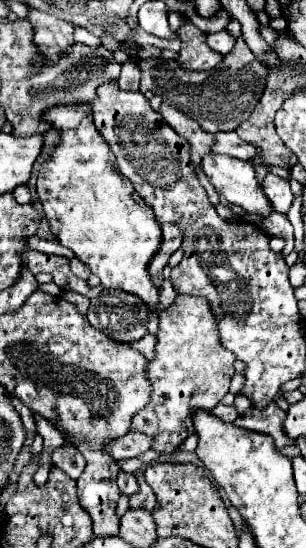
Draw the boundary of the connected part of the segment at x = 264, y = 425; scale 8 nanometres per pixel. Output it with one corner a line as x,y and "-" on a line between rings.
272,402
272,406
268,406
264,410
252,410
250,408
242,416
238,416
234,420
234,424
240,428
246,428
246,430
252,430
252,432
268,434
274,438
274,446
282,448
282,446
290,444
288,438
284,438
284,430
280,430
284,418
286,418
286,412

